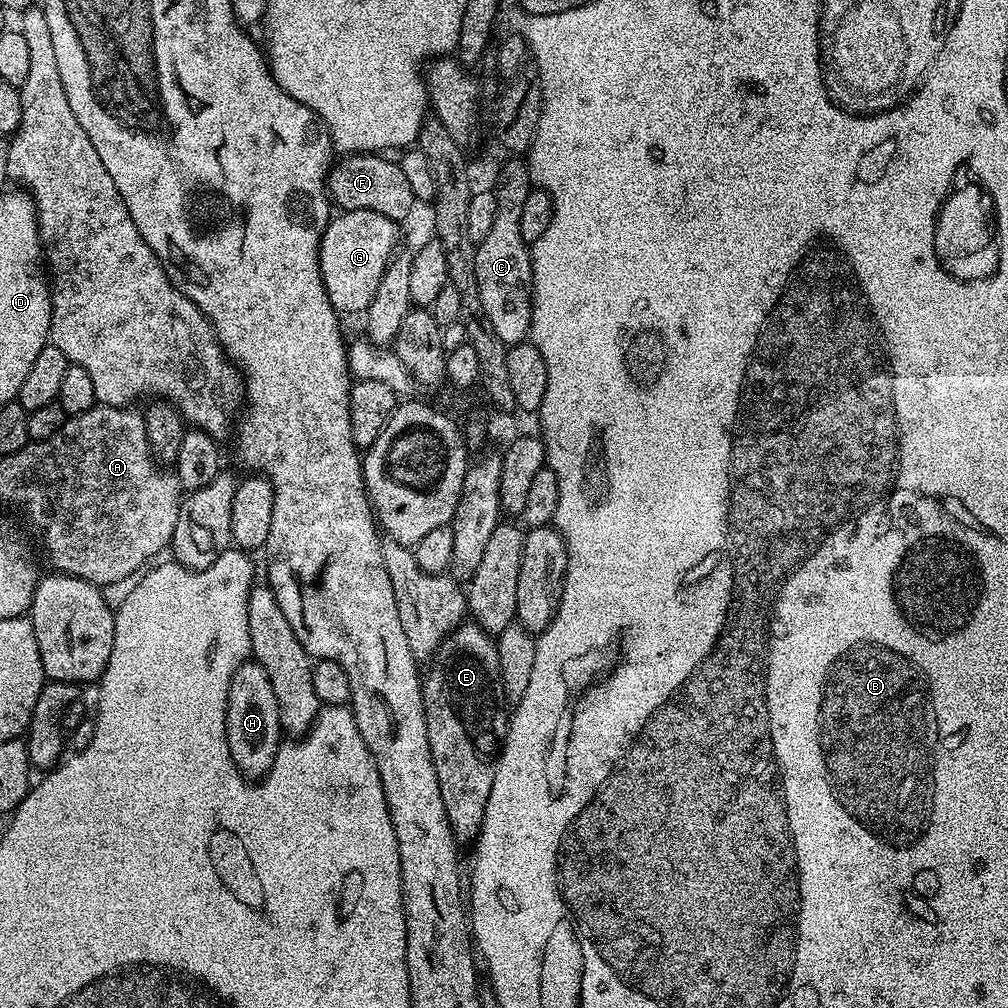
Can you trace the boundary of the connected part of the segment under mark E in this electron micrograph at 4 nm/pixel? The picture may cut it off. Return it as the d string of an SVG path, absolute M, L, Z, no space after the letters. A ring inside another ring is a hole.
M465 622L456 628L446 637L440 648L431 657L428 672L423 673L420 689L424 695L424 717L426 718L426 734L430 742L430 754L434 762L434 774L438 774L438 790L442 790L442 806L446 808L446 818L452 827L452 833L456 836L457 841L464 840L475 841L480 835L480 827L486 814L486 806L490 802L490 788L494 786L494 774L496 773L496 762L500 759L500 749L505 743L508 734L508 725L510 723L510 705L508 698L504 694L502 686L502 666L498 666L498 650L493 637L482 629L475 622Z

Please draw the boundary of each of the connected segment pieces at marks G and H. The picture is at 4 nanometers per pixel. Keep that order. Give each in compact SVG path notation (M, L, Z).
M374 210L341 211L336 215L329 219L320 239L320 277L337 313L364 314L374 298L374 290L378 290L386 266L397 251L396 239L400 232L396 228L399 227L397 221Z
M249 662L234 670L234 678L230 680L224 721L230 758L237 773L252 782L263 780L270 766L274 766L274 758L282 743L282 729L278 714L278 698L274 698L270 678L266 678L266 670L262 670L260 664Z

